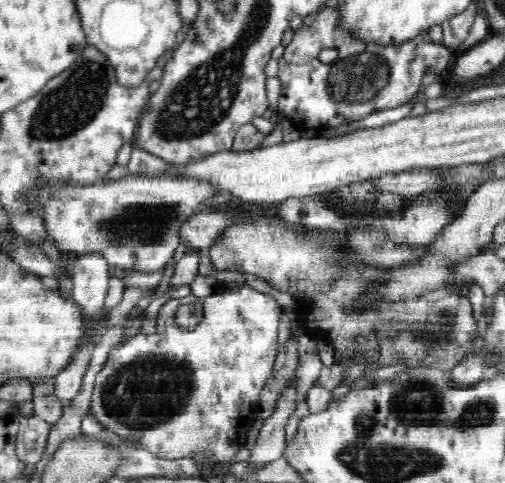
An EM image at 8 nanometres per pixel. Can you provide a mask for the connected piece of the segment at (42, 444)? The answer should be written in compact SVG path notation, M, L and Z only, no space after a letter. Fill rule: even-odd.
M34 416L22 417L16 437L16 454L24 464L36 464L44 455L51 423Z

